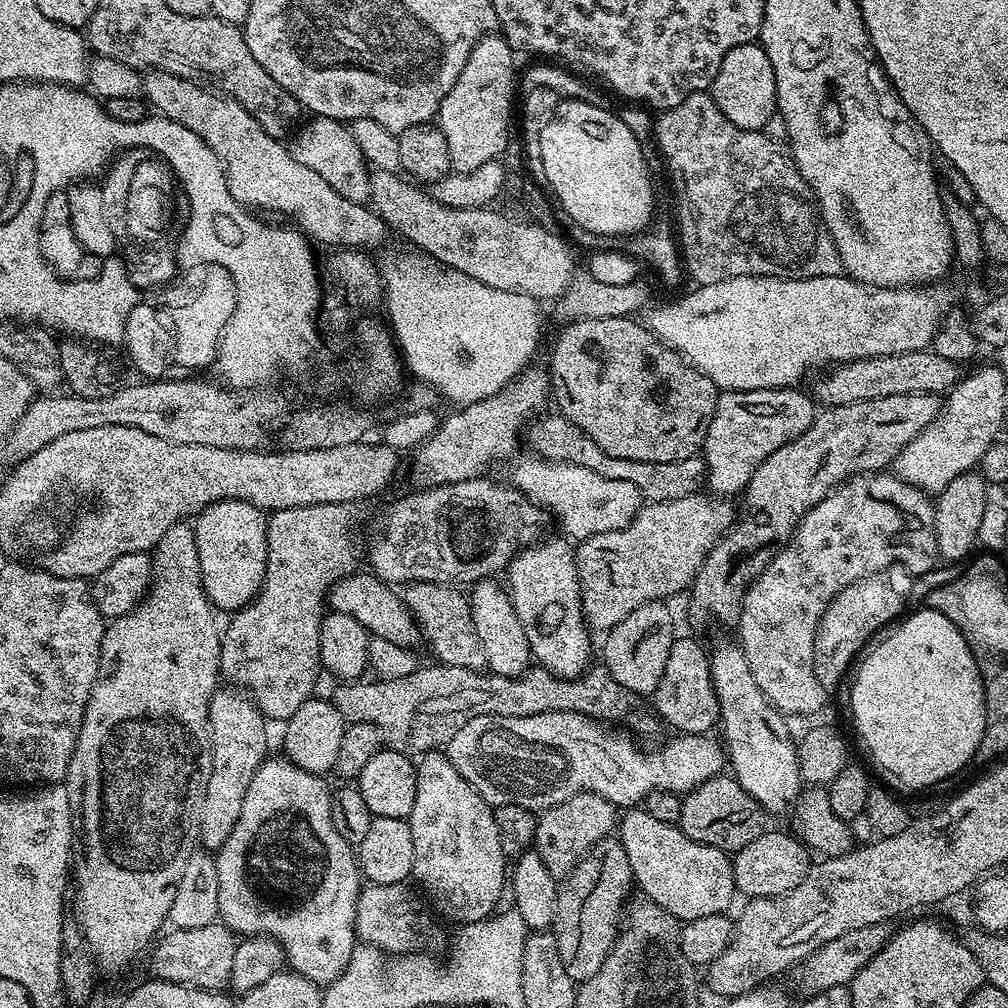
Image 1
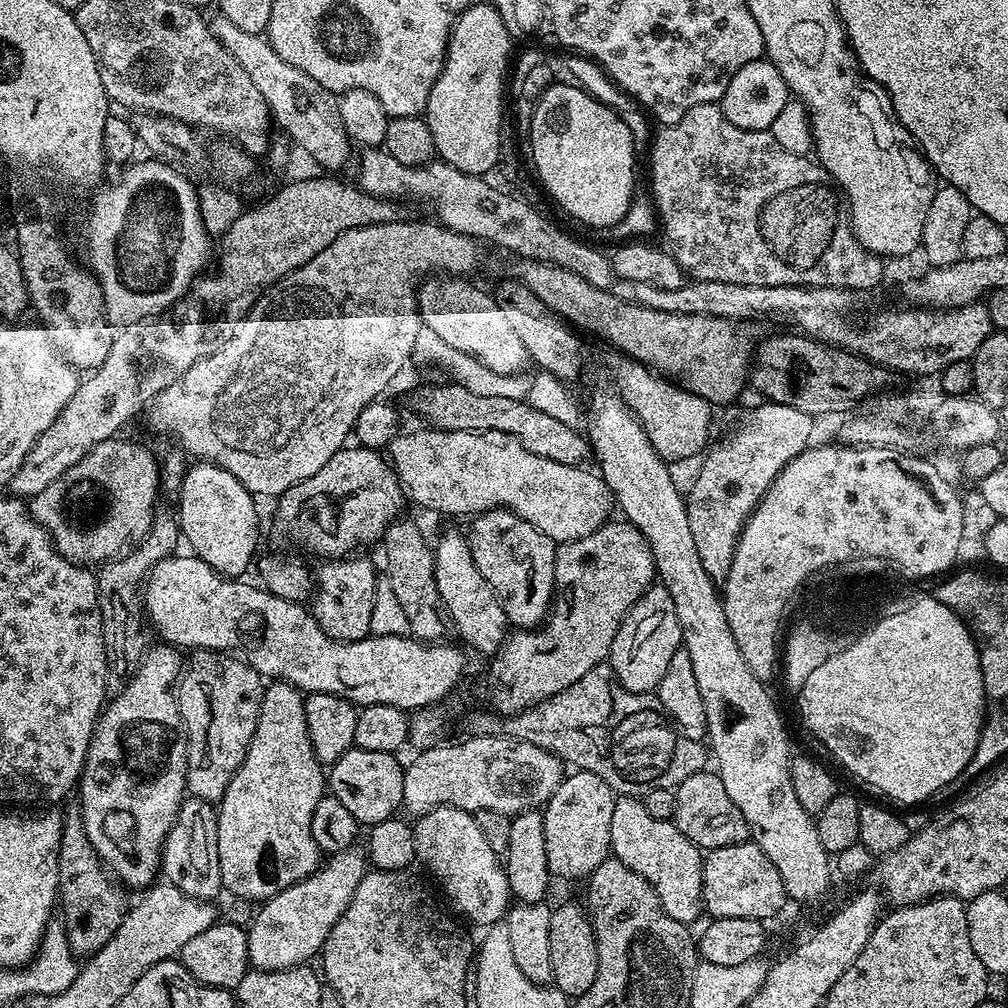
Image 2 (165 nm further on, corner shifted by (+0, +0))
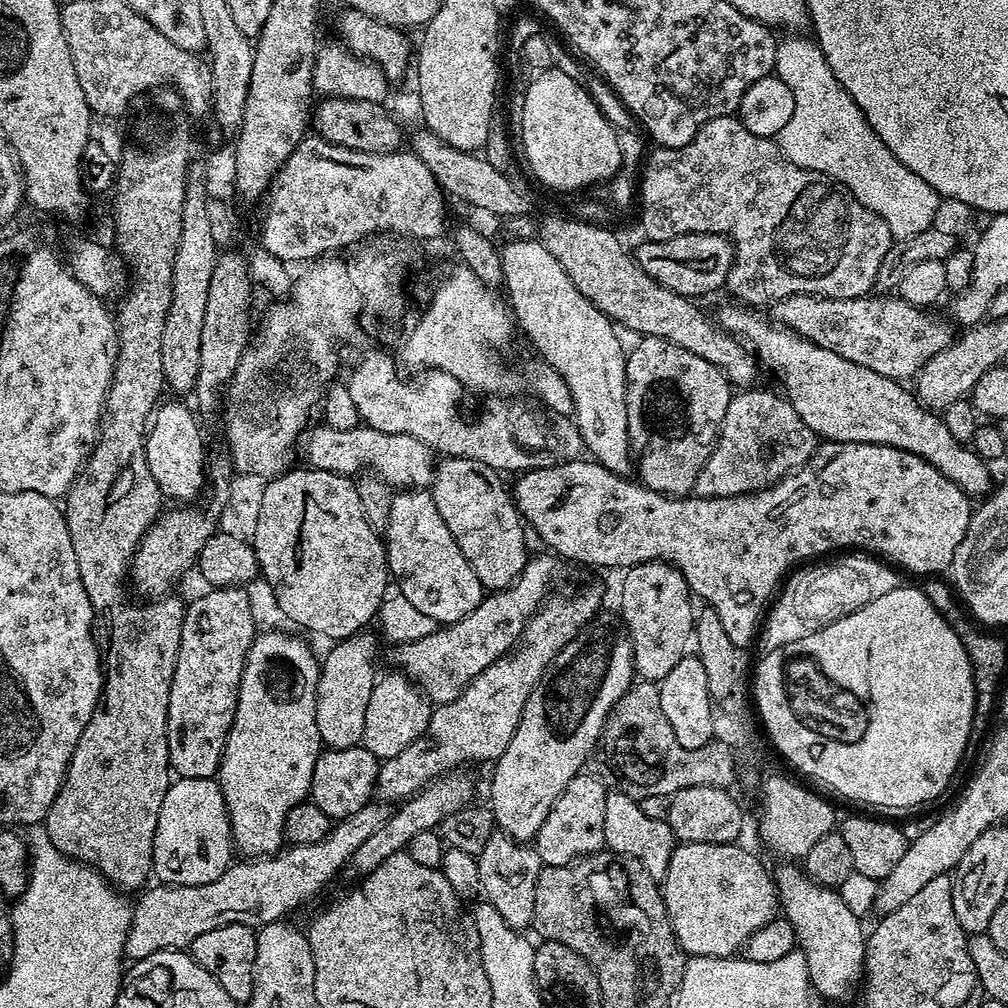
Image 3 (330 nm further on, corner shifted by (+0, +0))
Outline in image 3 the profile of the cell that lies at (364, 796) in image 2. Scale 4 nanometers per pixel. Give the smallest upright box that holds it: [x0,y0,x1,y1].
[310,746,381,822]

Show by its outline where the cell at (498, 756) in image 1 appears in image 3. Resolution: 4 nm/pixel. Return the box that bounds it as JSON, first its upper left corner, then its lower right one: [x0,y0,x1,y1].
[124,802,389,962]

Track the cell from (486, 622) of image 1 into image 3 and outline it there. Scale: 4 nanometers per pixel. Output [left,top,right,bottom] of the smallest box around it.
[387,491,486,625]

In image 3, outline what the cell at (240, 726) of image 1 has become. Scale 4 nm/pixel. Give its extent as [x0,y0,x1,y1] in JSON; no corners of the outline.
[168,587,258,779]

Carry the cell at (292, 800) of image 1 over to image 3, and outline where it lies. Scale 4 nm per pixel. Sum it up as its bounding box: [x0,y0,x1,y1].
[218,631,322,858]

